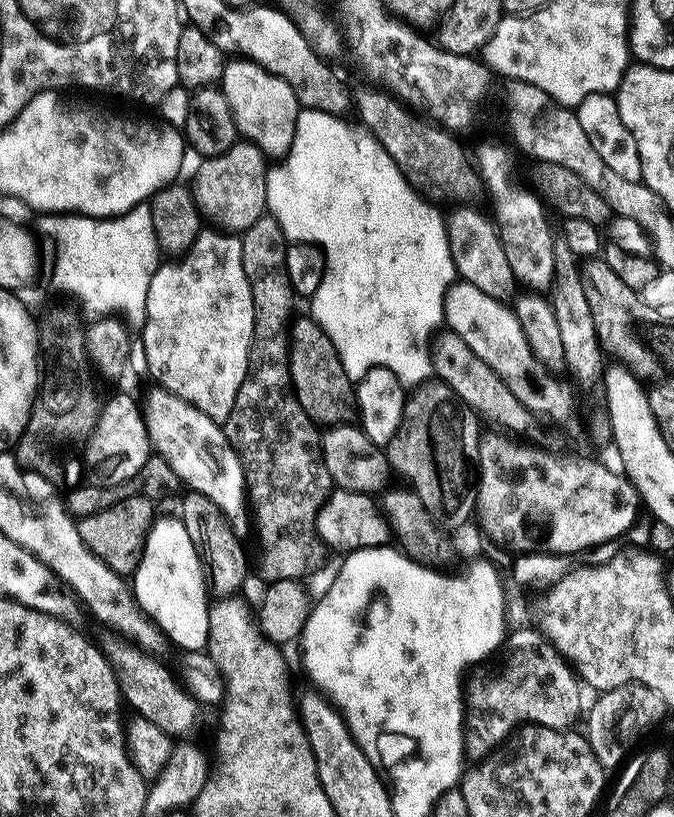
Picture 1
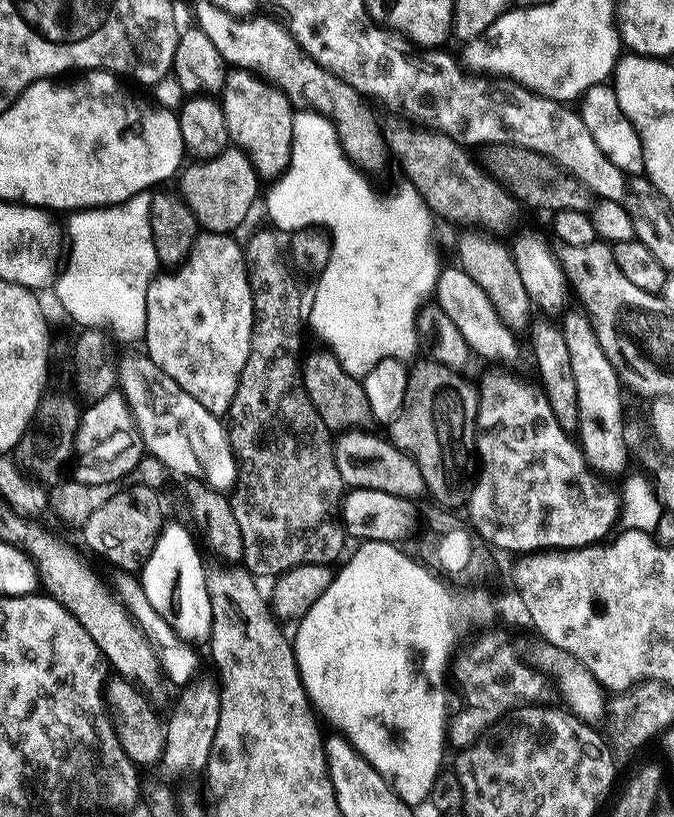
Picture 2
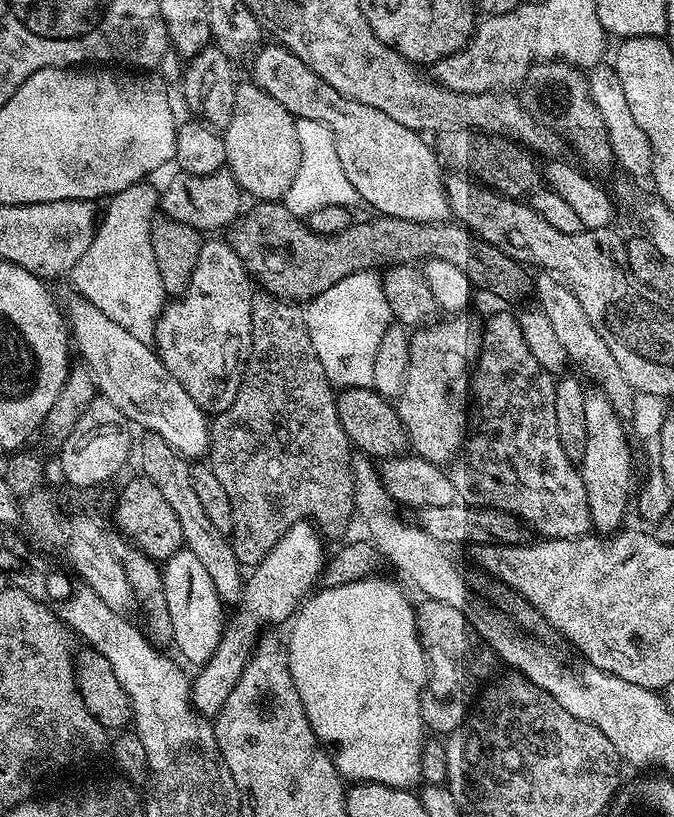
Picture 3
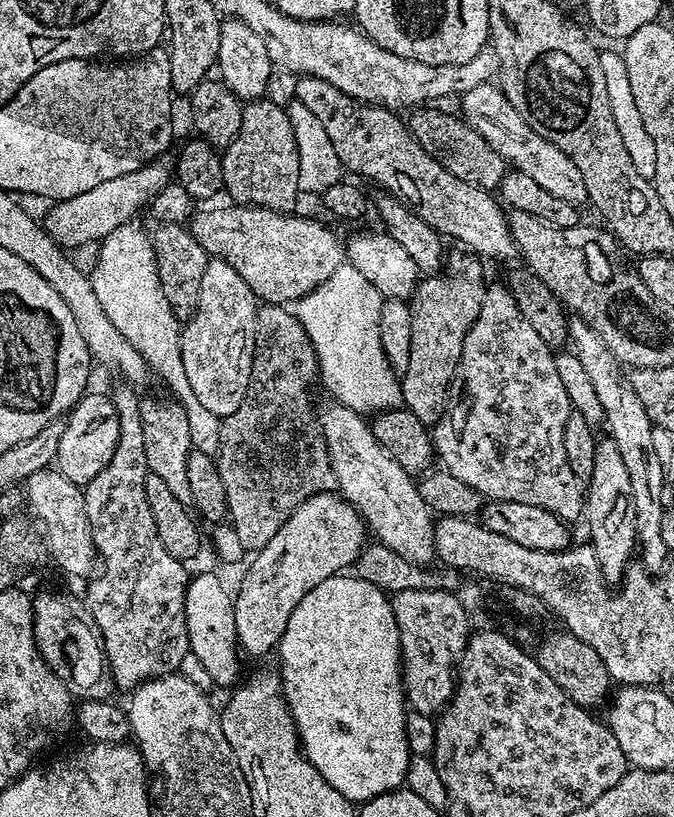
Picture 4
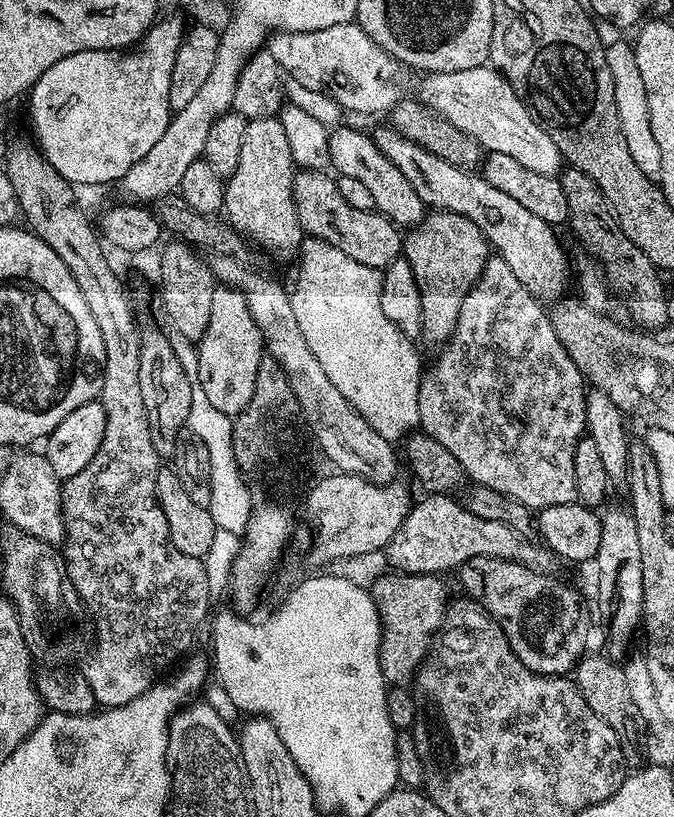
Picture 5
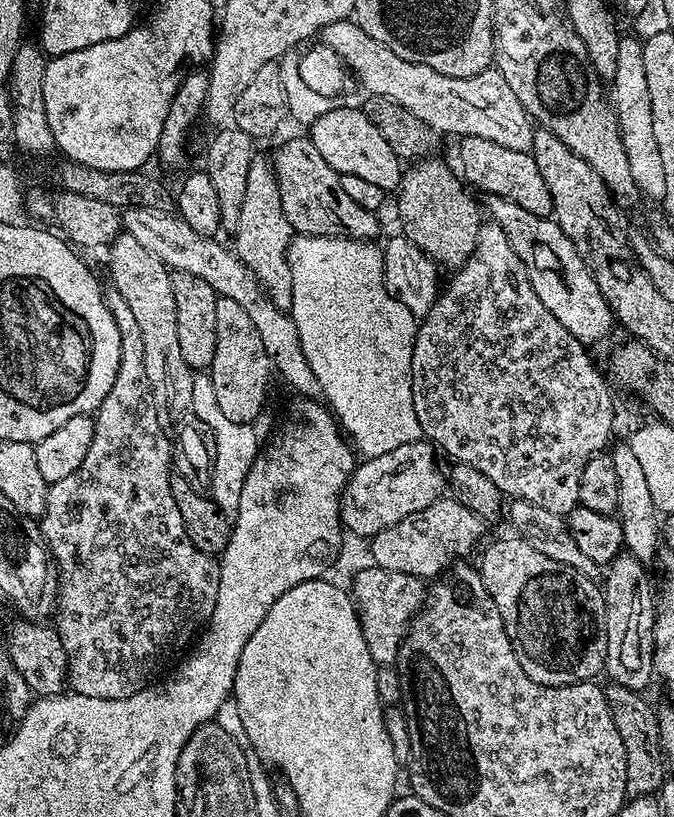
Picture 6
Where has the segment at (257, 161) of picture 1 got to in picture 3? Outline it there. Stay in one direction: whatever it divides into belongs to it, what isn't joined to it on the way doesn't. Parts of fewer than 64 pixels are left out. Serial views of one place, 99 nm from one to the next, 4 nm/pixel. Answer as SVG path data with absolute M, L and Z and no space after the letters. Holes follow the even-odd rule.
M178 170L174 174L160 192L159 207L168 219L183 222L204 234L208 230L227 229L236 222L244 196L231 172L221 170L212 175L190 175Z

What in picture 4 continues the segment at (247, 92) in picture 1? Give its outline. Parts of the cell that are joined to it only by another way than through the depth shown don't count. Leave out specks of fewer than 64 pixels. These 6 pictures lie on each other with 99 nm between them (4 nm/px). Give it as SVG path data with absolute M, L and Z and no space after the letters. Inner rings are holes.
M261 98L243 105L242 126L234 142L230 142L230 146L222 152L223 191L229 192L237 205L288 214L295 209L292 207L296 204L296 195L302 192L298 142L287 111L268 99Z

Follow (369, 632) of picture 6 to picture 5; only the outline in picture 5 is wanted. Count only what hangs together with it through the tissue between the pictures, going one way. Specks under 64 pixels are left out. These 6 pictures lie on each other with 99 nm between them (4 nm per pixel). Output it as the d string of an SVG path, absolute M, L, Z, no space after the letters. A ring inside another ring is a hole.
M385 574L378 577L370 589L382 625L380 665L389 685L408 686L413 683L418 669L429 655L438 633L445 627L443 624L444 615L448 612L448 592L440 581L443 579L436 574L392 575L396 576Z

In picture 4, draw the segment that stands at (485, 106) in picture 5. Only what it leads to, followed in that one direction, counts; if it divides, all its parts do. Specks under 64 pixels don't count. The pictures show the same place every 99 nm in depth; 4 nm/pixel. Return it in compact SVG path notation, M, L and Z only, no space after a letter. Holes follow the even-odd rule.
M492 82L479 84L474 86L474 90L463 93L462 100L463 119L468 121L471 128L478 130L478 134L482 134L482 138L486 138L486 142L490 142L490 146L494 146L494 150L498 150L500 157L510 162L515 171L530 174L538 186L550 190L550 194L562 202L580 206L580 203L583 205L587 201L586 182L582 182L578 166L574 166L574 162L570 162L570 158L562 154L558 146L546 142L546 138L542 138L528 125L526 118L522 118L522 114L504 97L500 87Z

